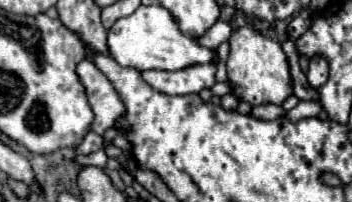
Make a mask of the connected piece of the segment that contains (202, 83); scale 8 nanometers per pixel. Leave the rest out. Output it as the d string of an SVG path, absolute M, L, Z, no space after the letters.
M193 64L191 68L181 68L175 72L147 70L141 72L141 76L153 90L169 96L181 96L211 88L215 84L215 70L215 64Z

